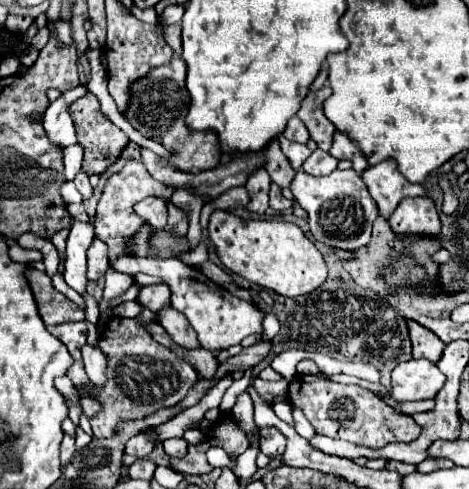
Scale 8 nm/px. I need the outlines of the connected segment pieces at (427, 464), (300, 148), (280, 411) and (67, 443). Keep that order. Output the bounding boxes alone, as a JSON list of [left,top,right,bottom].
[[416,458,452,472],[278,138,310,170],[272,400,294,426],[60,436,76,466]]

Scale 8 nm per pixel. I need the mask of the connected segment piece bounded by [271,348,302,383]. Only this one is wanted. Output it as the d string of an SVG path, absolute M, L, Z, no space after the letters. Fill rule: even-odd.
M292 348L290 350L285 350L280 354L274 357L271 366L276 370L276 372L280 373L283 378L288 381L288 383L292 382L294 376L296 375L296 365L298 362L292 362L294 358L296 358L296 354L298 354L298 350L302 350L301 348Z

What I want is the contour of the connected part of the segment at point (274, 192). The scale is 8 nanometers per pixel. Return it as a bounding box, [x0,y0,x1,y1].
[270,184,292,212]

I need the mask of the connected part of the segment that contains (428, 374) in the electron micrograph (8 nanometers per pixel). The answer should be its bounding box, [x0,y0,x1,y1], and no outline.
[392,360,442,400]

